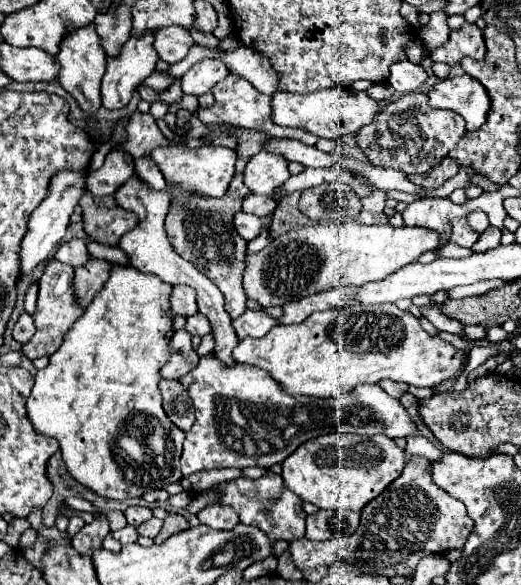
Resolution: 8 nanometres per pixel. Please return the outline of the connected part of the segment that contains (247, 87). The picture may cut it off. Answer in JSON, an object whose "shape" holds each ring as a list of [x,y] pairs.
{"shape":[[[229,74],[225,80],[221,80],[215,88],[213,88],[213,94],[215,94],[215,104],[211,108],[199,108],[197,110],[197,118],[203,122],[203,124],[231,124],[231,126],[239,126],[239,128],[251,128],[251,130],[261,130],[269,136],[285,136],[285,138],[295,138],[303,144],[309,144],[309,146],[315,146],[319,138],[315,138],[313,134],[305,132],[305,130],[295,130],[295,128],[281,128],[281,126],[275,126],[271,122],[271,96],[267,94],[261,94],[259,90],[253,88],[253,84],[249,80],[245,80],[243,76],[237,76],[237,74]]]}

